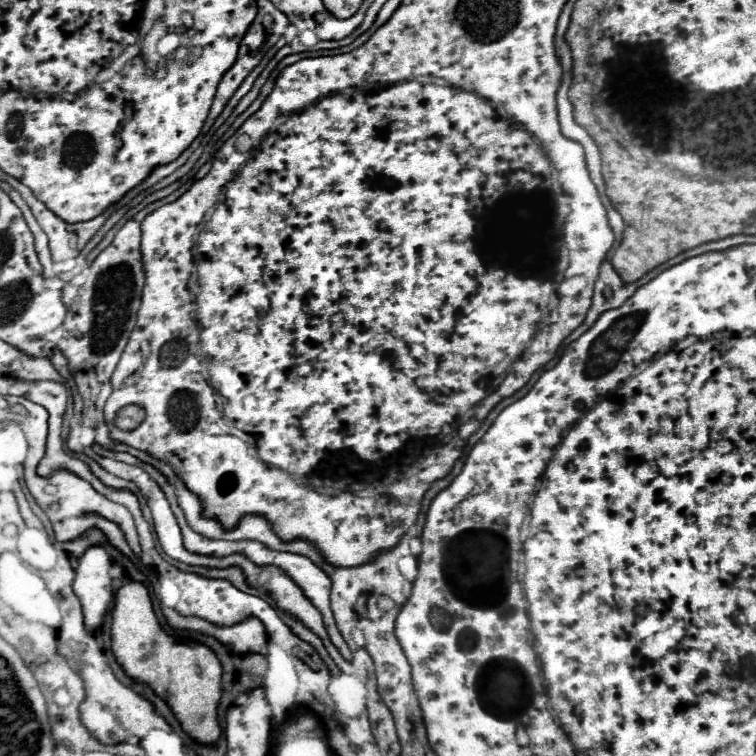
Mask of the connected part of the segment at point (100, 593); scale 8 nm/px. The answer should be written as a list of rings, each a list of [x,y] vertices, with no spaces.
[[[89,546],[77,564],[73,592],[81,600],[85,626],[89,630],[97,630],[103,624],[103,616],[113,602],[109,568],[111,560],[103,546]]]

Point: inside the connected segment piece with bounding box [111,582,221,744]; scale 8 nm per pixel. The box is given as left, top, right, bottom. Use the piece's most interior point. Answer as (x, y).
(187, 675)

